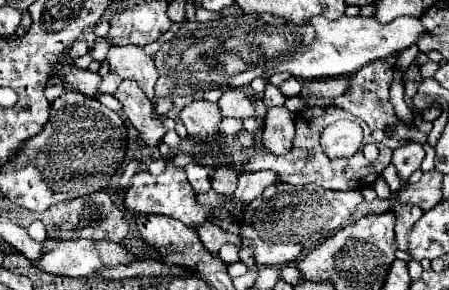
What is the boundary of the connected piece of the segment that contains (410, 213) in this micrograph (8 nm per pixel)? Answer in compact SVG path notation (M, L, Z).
M394 203L394 205L390 205L390 211L396 217L396 223L394 223L394 227L396 227L394 229L396 245L398 245L398 249L408 251L408 247L406 247L406 235L410 233L410 229L422 217L424 211L420 207L416 207L416 205L410 205L410 203Z

